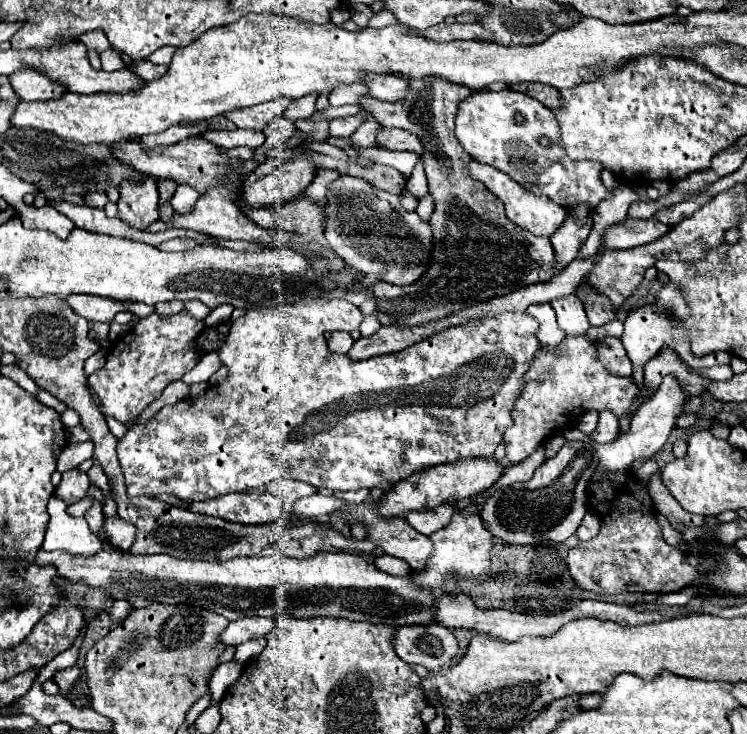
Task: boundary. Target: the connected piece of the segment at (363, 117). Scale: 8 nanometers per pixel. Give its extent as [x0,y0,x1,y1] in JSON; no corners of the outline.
[329,107,371,137]

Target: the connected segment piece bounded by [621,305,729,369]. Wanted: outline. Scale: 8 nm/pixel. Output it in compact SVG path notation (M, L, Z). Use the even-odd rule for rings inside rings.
M645 305L645 307L639 307L639 309L633 309L629 311L627 319L625 319L625 333L621 337L625 349L627 349L627 355L633 363L633 367L645 367L649 359L653 359L661 349L663 345L665 347L671 347L677 351L677 355L689 363L691 367L711 367L711 365L717 365L717 363L729 363L729 355L727 353L715 353L715 355L709 355L709 357L693 357L689 353L689 339L685 337L685 333L673 333L673 329L669 329L669 321L665 319L659 319L661 313L657 313L657 309L653 309L653 305Z

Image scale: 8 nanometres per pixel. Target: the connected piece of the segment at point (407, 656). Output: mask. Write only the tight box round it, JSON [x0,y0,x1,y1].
[393,625,457,671]

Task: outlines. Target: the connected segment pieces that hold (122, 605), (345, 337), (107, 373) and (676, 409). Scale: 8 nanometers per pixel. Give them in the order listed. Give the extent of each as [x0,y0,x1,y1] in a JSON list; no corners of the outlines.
[[109,599,131,623],[327,331,353,355],[89,311,203,423],[563,375,687,471]]

